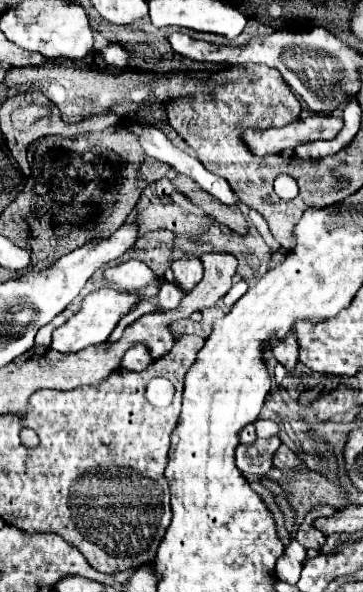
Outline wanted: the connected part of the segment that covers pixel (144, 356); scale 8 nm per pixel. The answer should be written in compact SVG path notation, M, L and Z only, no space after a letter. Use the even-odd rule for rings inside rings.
M133 345L131 349L127 349L127 353L123 355L121 367L129 369L129 371L145 371L151 365L151 351L145 345Z

